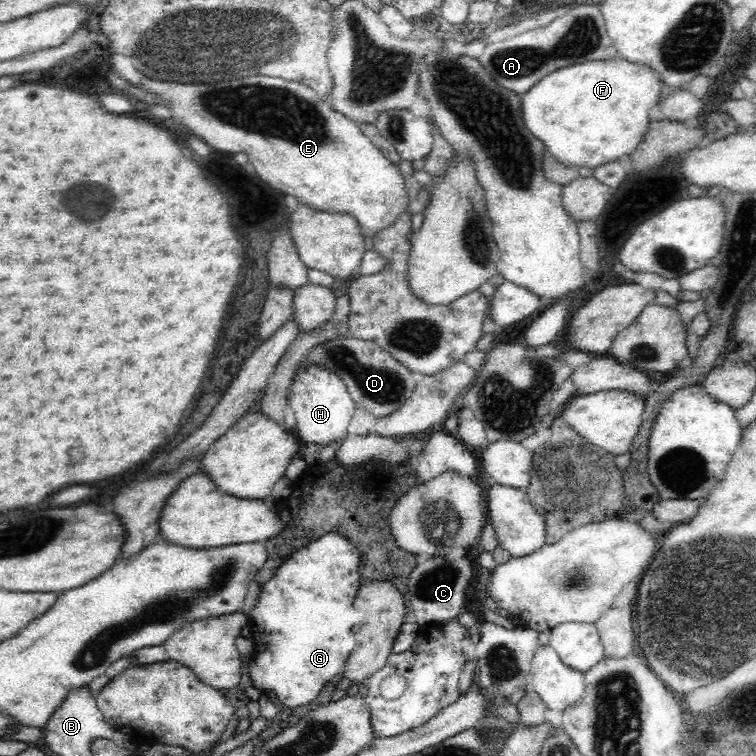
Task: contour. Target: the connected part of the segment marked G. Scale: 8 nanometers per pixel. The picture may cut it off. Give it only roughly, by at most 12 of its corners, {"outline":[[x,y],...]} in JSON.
{"outline":[[326,534],[250,616],[254,686],[314,700],[354,648],[359,554]]}

